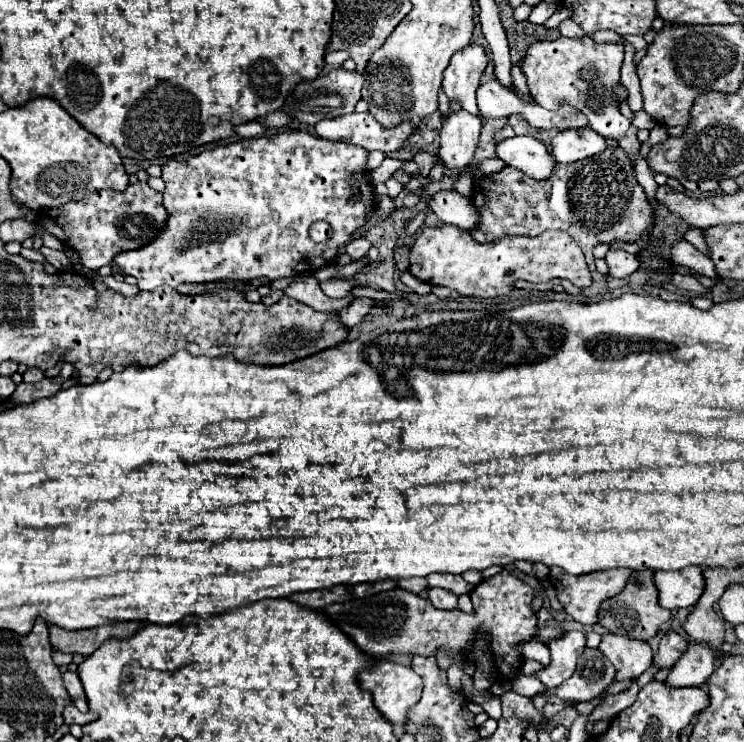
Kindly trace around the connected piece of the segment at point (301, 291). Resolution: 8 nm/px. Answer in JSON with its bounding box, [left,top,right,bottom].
[285,276,353,312]

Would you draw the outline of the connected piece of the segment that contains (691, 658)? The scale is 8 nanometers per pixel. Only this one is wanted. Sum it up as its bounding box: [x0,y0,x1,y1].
[665,644,715,688]

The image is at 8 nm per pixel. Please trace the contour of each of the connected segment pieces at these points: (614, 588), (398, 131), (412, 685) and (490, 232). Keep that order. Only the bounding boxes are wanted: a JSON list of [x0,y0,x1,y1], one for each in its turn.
[[549,568,631,624],[315,112,415,154],[359,660,421,726],[471,146,653,268]]

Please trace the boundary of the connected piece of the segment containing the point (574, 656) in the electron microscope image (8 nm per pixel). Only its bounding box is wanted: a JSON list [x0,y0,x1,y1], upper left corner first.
[535,632,585,690]

